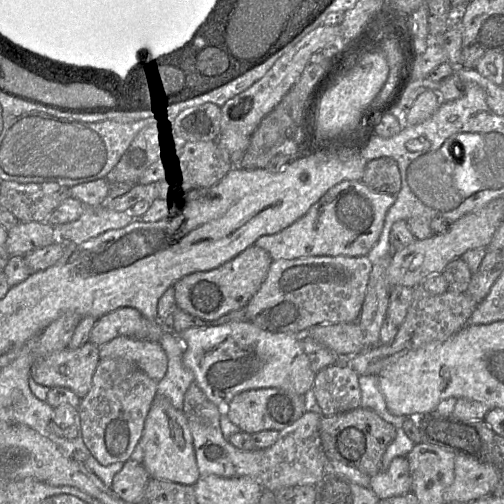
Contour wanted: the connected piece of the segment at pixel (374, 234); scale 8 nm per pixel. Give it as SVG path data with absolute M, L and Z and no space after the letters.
M344 180L330 188L297 221L277 233L261 236L256 240L255 245L266 250L273 261L308 256L367 256L377 243L384 226L386 213L395 201L396 195L376 192L361 180Z

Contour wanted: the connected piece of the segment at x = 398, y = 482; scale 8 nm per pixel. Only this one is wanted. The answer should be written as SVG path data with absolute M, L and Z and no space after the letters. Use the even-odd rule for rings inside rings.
M406 456L396 457L388 469L371 476L369 488L380 498L386 499L411 492L412 477Z

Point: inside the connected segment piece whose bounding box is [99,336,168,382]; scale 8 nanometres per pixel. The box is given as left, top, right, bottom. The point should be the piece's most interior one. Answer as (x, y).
(149, 356)

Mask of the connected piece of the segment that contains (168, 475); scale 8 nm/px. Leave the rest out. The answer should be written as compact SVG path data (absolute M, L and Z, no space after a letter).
M157 396L146 416L143 432L138 442L143 448L142 465L151 478L194 485L201 477L197 467L194 442L183 410L175 408L170 400Z

